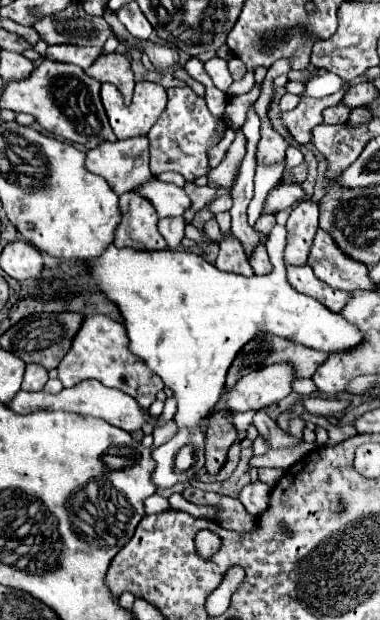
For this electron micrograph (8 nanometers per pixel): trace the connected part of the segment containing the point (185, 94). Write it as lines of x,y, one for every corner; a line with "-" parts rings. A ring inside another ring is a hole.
189,86
169,88
167,90
169,102
153,130
149,132
149,152
151,152
151,172
155,176
163,172
179,172
185,176
187,182
193,182
199,176
207,176
209,166
209,148
217,146
223,140
225,124
217,122
217,118
205,106
205,100
193,94

